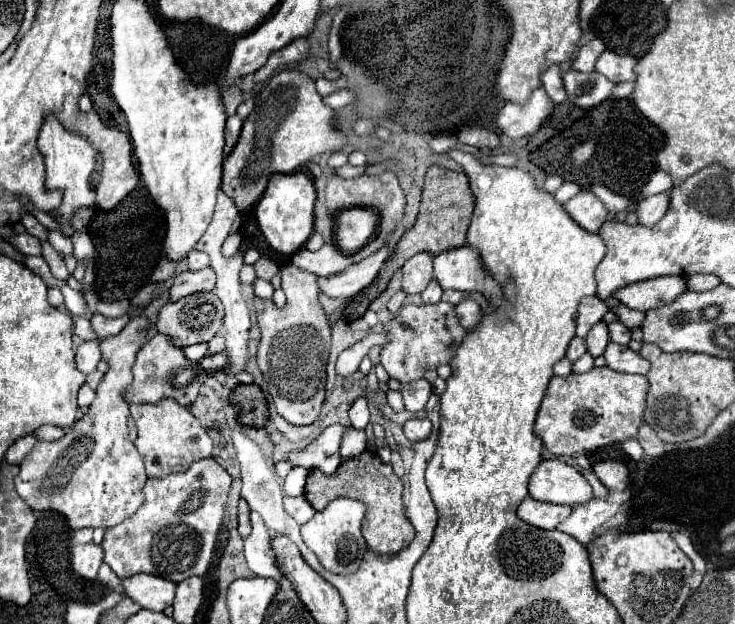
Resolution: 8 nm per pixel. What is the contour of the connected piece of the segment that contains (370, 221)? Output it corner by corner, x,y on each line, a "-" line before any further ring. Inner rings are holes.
346,207
342,211
336,213
334,219
334,243
338,245
338,249
346,255
352,255
356,251
360,251
370,237
376,235
378,231
378,211
366,207

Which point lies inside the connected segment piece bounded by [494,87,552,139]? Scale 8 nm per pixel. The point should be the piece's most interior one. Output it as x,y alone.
515,121

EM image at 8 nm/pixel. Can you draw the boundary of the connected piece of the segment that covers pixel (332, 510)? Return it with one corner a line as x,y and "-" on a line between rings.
340,497
340,499
334,499
332,503
328,503
328,507
324,511
316,513
308,523
302,525
304,543
316,553
316,557
320,559
324,569
328,569
330,573
352,575
358,571
362,557
368,549
362,533
360,533
360,523
364,519
364,513
366,513
366,505
362,501

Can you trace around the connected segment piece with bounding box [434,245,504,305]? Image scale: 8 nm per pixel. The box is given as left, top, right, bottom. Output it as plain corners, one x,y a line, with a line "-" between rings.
470,245
444,251
434,257
434,279
442,289
480,291
490,297
494,305
502,305
502,287
482,269
478,251

